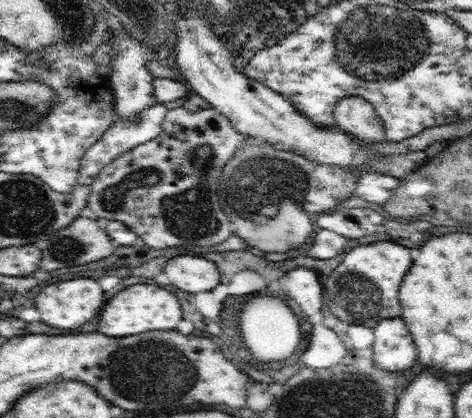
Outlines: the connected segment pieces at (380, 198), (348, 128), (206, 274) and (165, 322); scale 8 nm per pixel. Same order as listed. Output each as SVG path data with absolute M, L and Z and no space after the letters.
M382 173L358 175L355 196L374 204L384 205L400 186L399 178Z
M361 96L343 98L333 108L333 118L335 126L352 135L354 140L362 140L364 143L385 141L383 120L372 103Z
M178 256L166 264L166 276L174 286L186 292L202 292L212 290L220 284L220 272L216 264L206 258L194 256Z
M134 284L126 290L118 292L102 310L98 330L108 336L128 336L140 334L146 330L174 330L176 324L182 320L182 308L176 296L160 286L150 284Z

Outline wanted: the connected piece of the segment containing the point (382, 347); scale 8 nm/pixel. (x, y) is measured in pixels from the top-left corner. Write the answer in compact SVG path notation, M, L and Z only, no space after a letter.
M400 317L381 320L374 326L374 362L390 372L402 372L418 356L414 340Z

